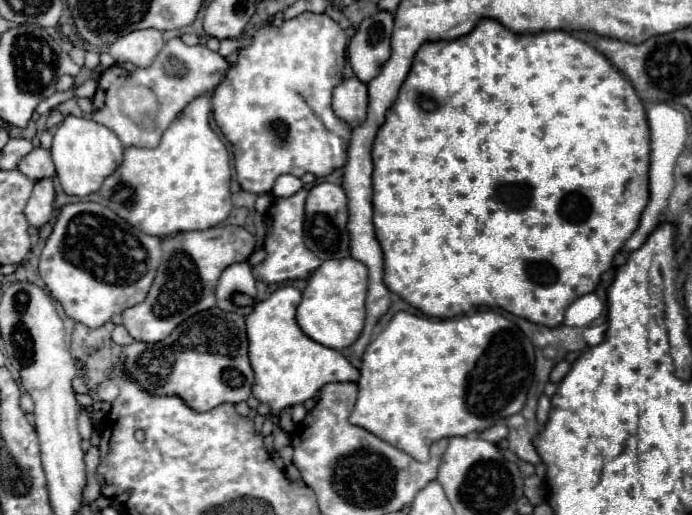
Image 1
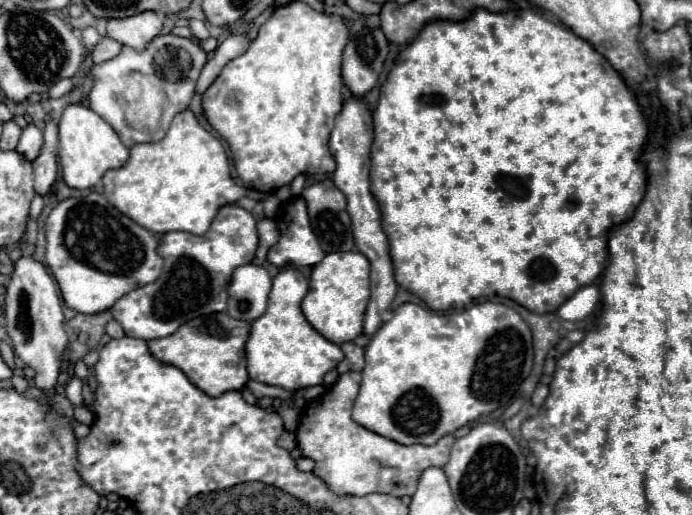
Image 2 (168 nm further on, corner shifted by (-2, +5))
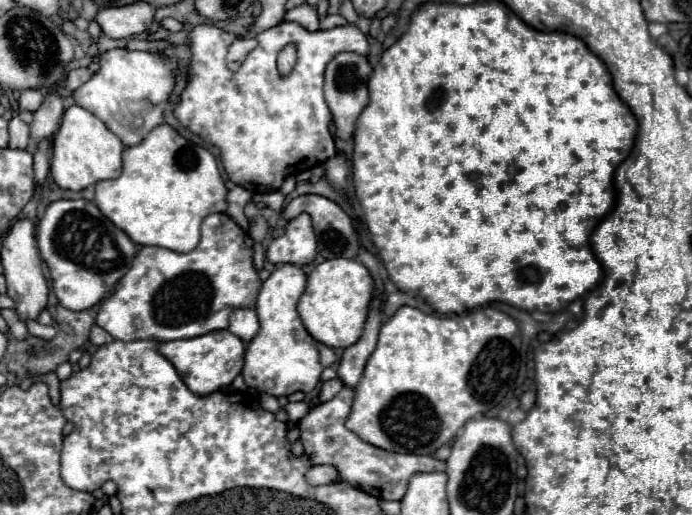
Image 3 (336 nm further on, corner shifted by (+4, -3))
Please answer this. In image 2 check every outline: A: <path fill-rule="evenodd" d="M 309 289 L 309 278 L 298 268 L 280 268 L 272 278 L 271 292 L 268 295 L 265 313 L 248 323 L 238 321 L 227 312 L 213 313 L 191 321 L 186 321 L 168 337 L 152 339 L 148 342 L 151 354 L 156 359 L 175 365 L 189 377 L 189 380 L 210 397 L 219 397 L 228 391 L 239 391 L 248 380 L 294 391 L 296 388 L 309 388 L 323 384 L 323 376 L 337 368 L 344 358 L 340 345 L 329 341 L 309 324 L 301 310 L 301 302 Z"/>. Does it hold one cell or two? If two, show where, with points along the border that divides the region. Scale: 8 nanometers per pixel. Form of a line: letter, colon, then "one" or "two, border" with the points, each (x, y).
A: two, border (251, 324), (247, 340), (244, 344), (245, 366), (250, 379)

